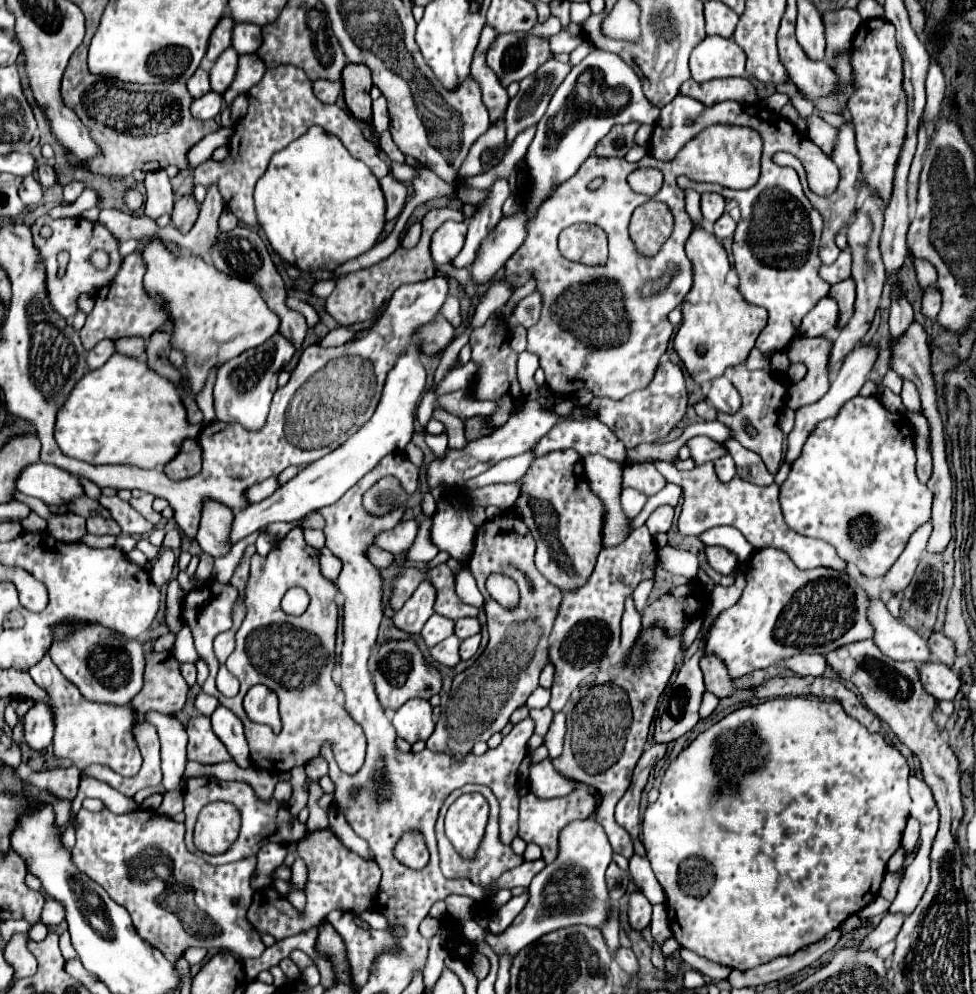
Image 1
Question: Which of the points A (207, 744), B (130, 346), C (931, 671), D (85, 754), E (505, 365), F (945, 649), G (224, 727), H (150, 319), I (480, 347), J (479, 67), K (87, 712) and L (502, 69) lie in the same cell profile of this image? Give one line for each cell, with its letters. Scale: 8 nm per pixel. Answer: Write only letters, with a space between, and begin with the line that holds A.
A
B
C
D K
E I
F
G
H
J
L

